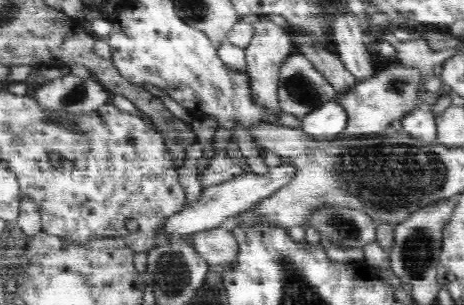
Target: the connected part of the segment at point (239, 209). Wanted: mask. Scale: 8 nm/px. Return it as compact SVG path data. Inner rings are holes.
M283 159L283 163L279 167L271 167L264 175L254 174L253 172L252 174L243 173L229 181L202 189L199 200L185 205L179 214L173 215L166 222L163 229L157 233L157 241L160 243L166 241L167 235L186 237L186 235L195 232L224 227L237 215L243 215L251 211L252 207L256 206L256 203L263 201L263 199L268 198L274 191L290 183L291 178L296 173L296 167L284 161L285 159Z

